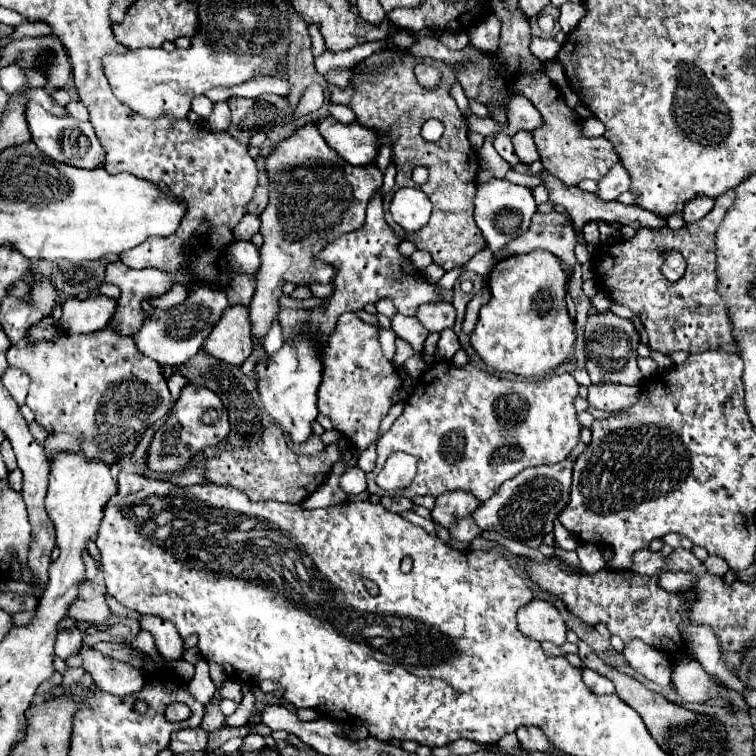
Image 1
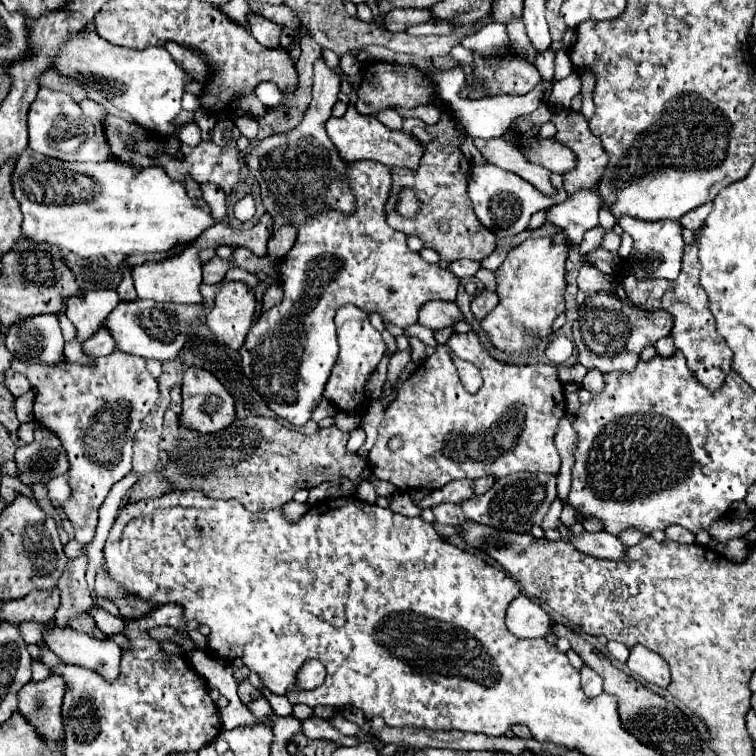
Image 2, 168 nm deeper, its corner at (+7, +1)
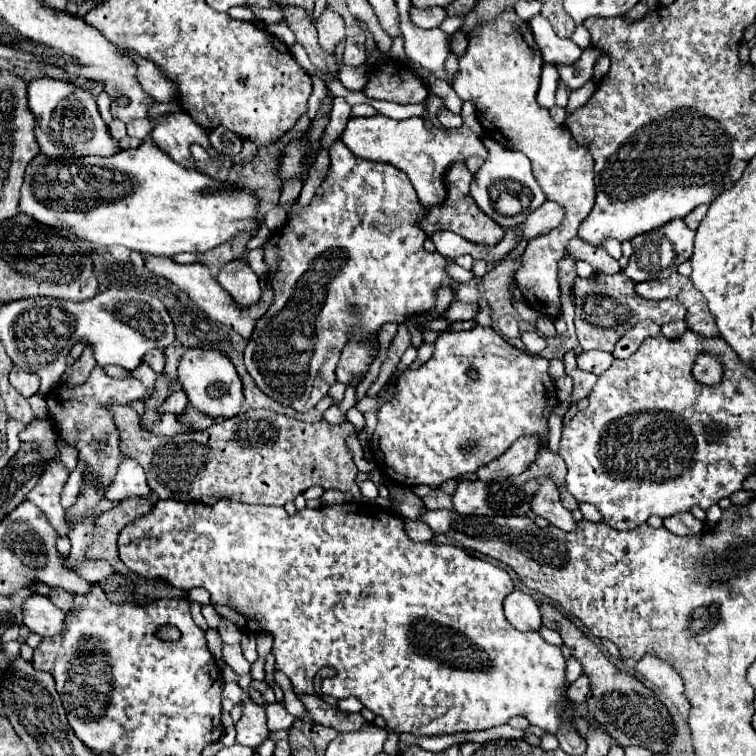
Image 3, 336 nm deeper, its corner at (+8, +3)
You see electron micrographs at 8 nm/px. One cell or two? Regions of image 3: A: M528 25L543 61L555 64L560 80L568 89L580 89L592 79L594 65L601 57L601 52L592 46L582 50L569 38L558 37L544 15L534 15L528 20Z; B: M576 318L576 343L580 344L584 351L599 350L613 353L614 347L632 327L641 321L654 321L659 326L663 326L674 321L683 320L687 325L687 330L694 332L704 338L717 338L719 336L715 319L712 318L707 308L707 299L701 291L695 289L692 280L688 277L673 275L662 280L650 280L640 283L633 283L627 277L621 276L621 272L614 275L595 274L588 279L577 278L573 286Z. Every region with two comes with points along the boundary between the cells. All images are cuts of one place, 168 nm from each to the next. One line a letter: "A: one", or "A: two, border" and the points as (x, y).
A: two, border (582, 50), (576, 62), (555, 65)
B: two, border (635, 284), (633, 290), (643, 298), (669, 298), (676, 300), (685, 310), (683, 320)

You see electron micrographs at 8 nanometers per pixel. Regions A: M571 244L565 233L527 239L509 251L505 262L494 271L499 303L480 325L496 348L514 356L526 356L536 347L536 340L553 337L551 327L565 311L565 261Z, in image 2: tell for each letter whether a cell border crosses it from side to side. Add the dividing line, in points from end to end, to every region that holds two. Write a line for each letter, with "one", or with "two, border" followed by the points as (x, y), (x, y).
A: one

